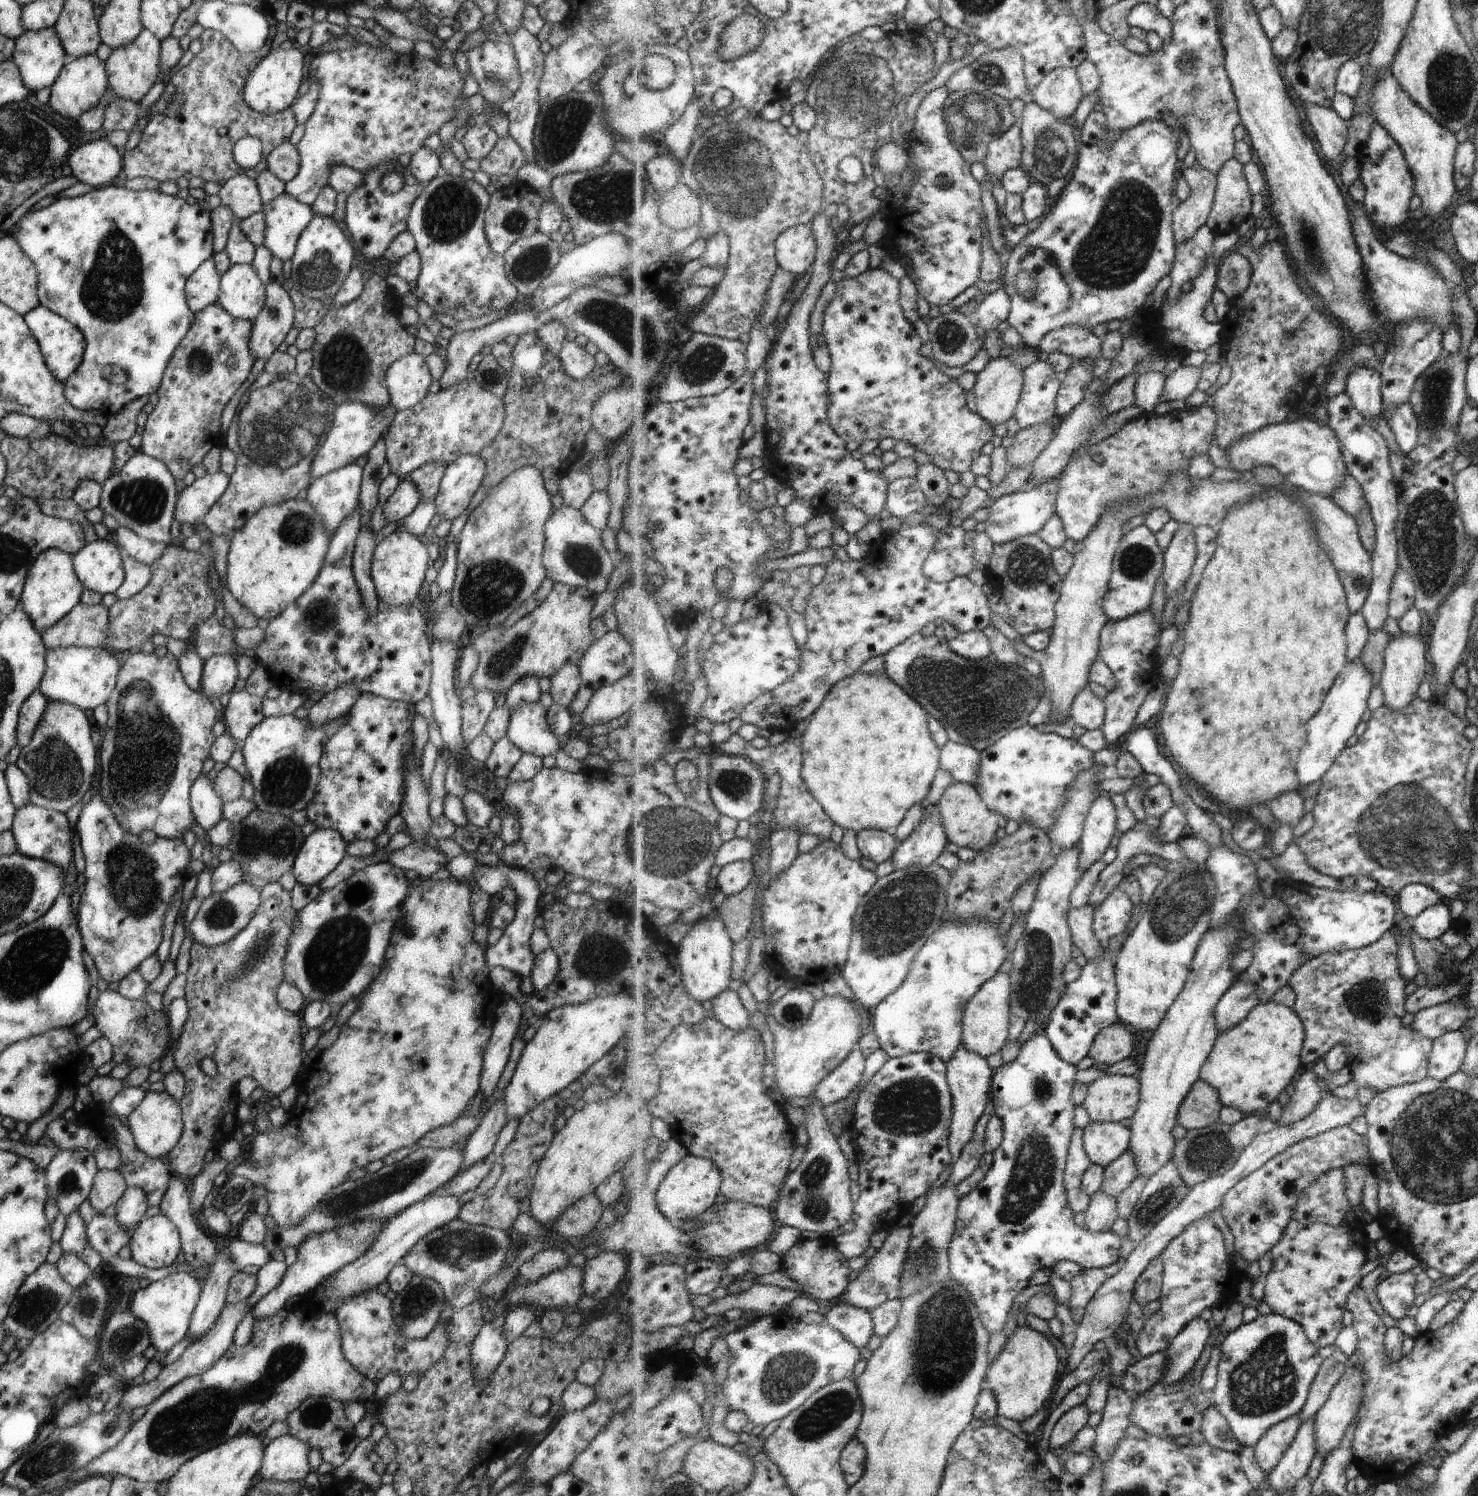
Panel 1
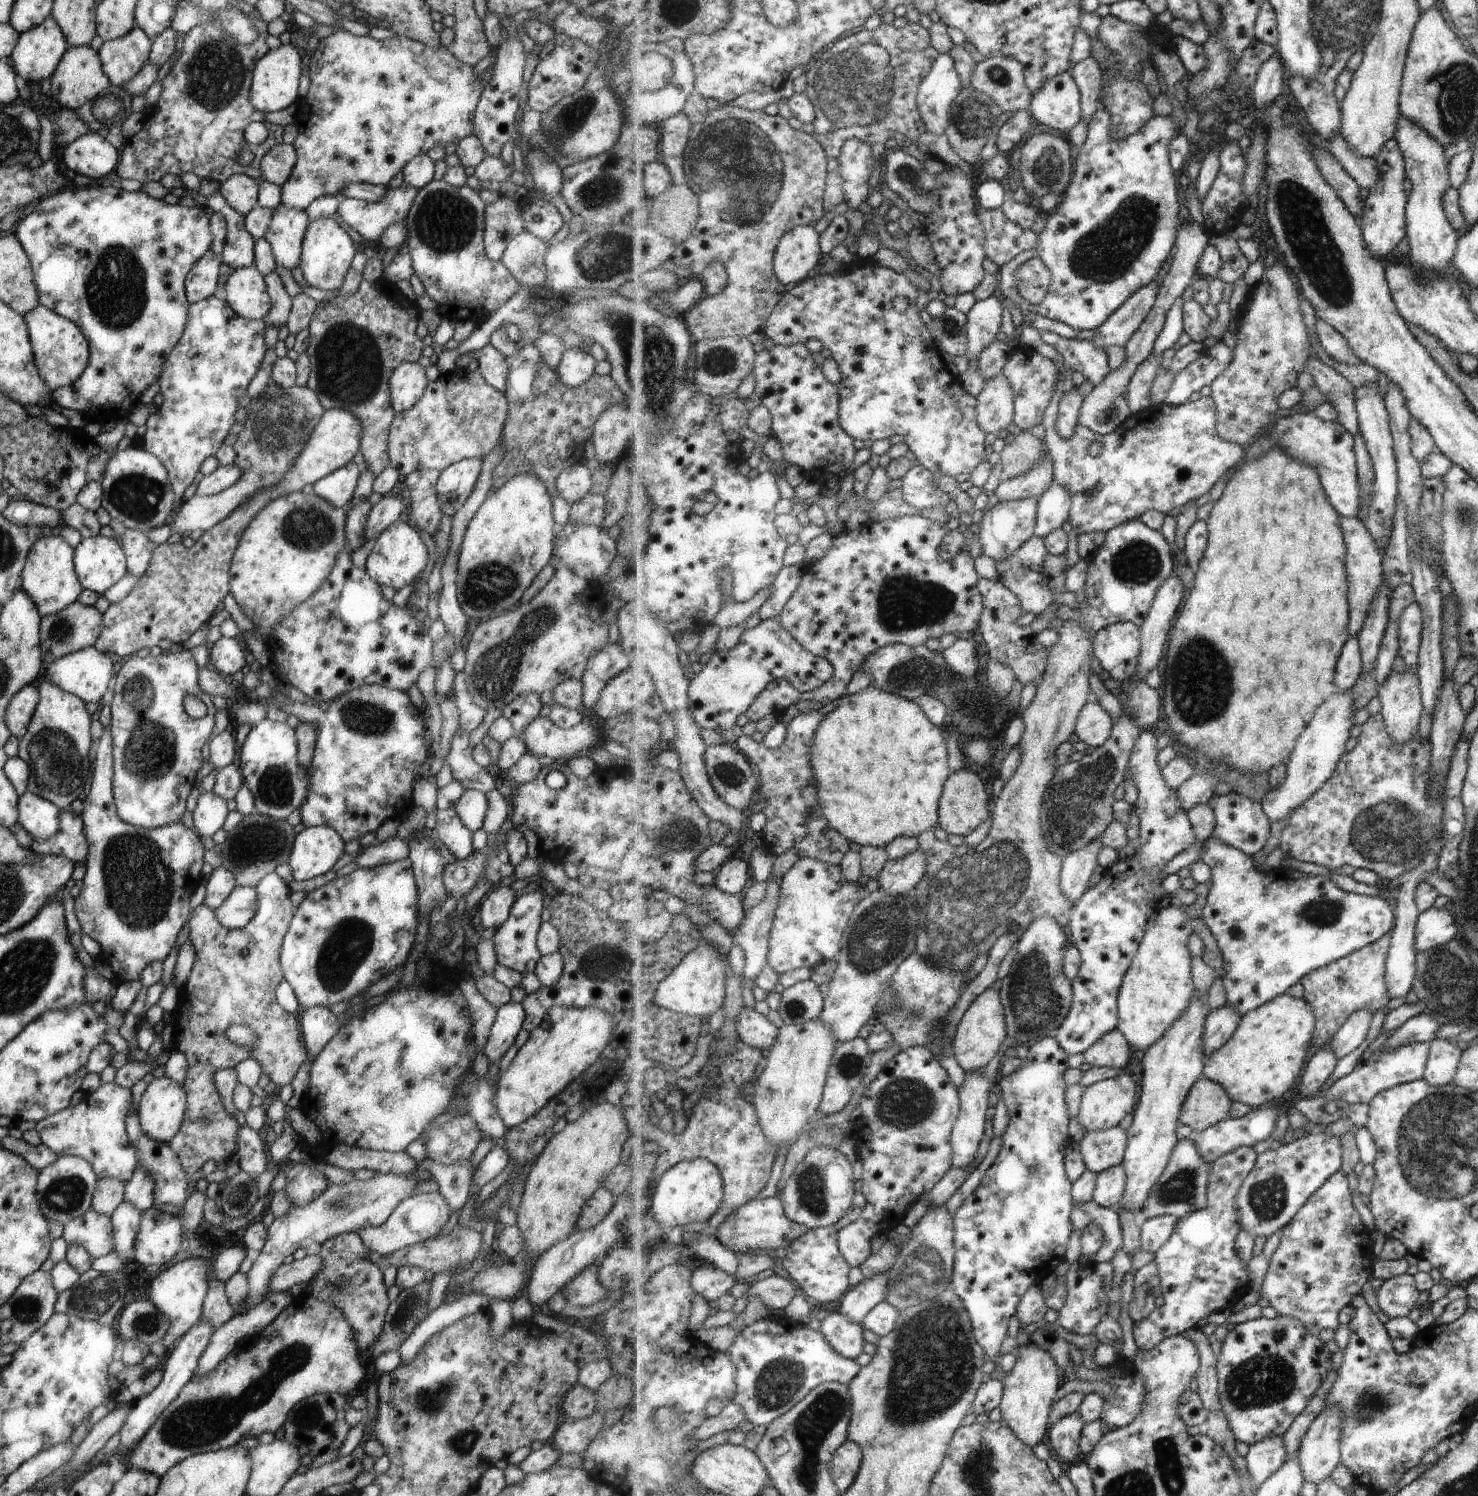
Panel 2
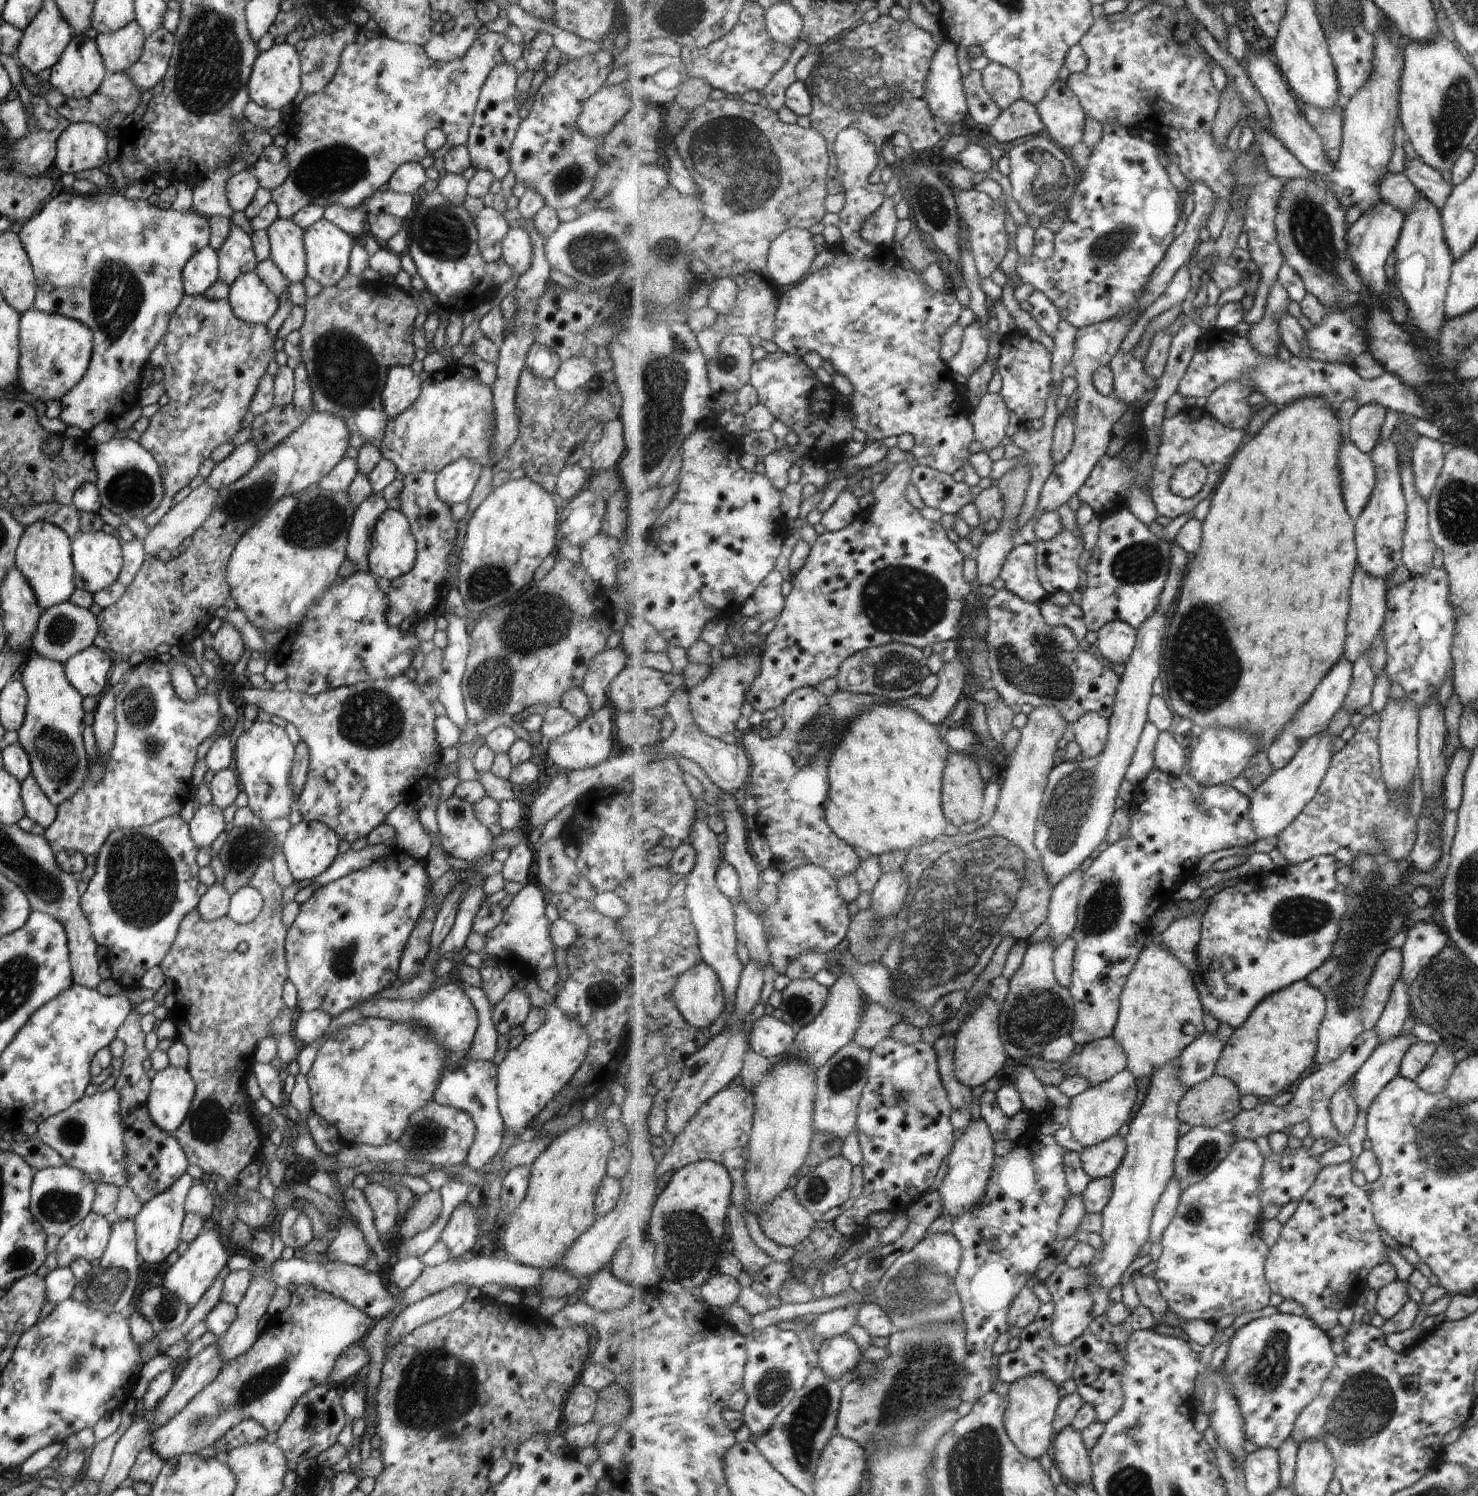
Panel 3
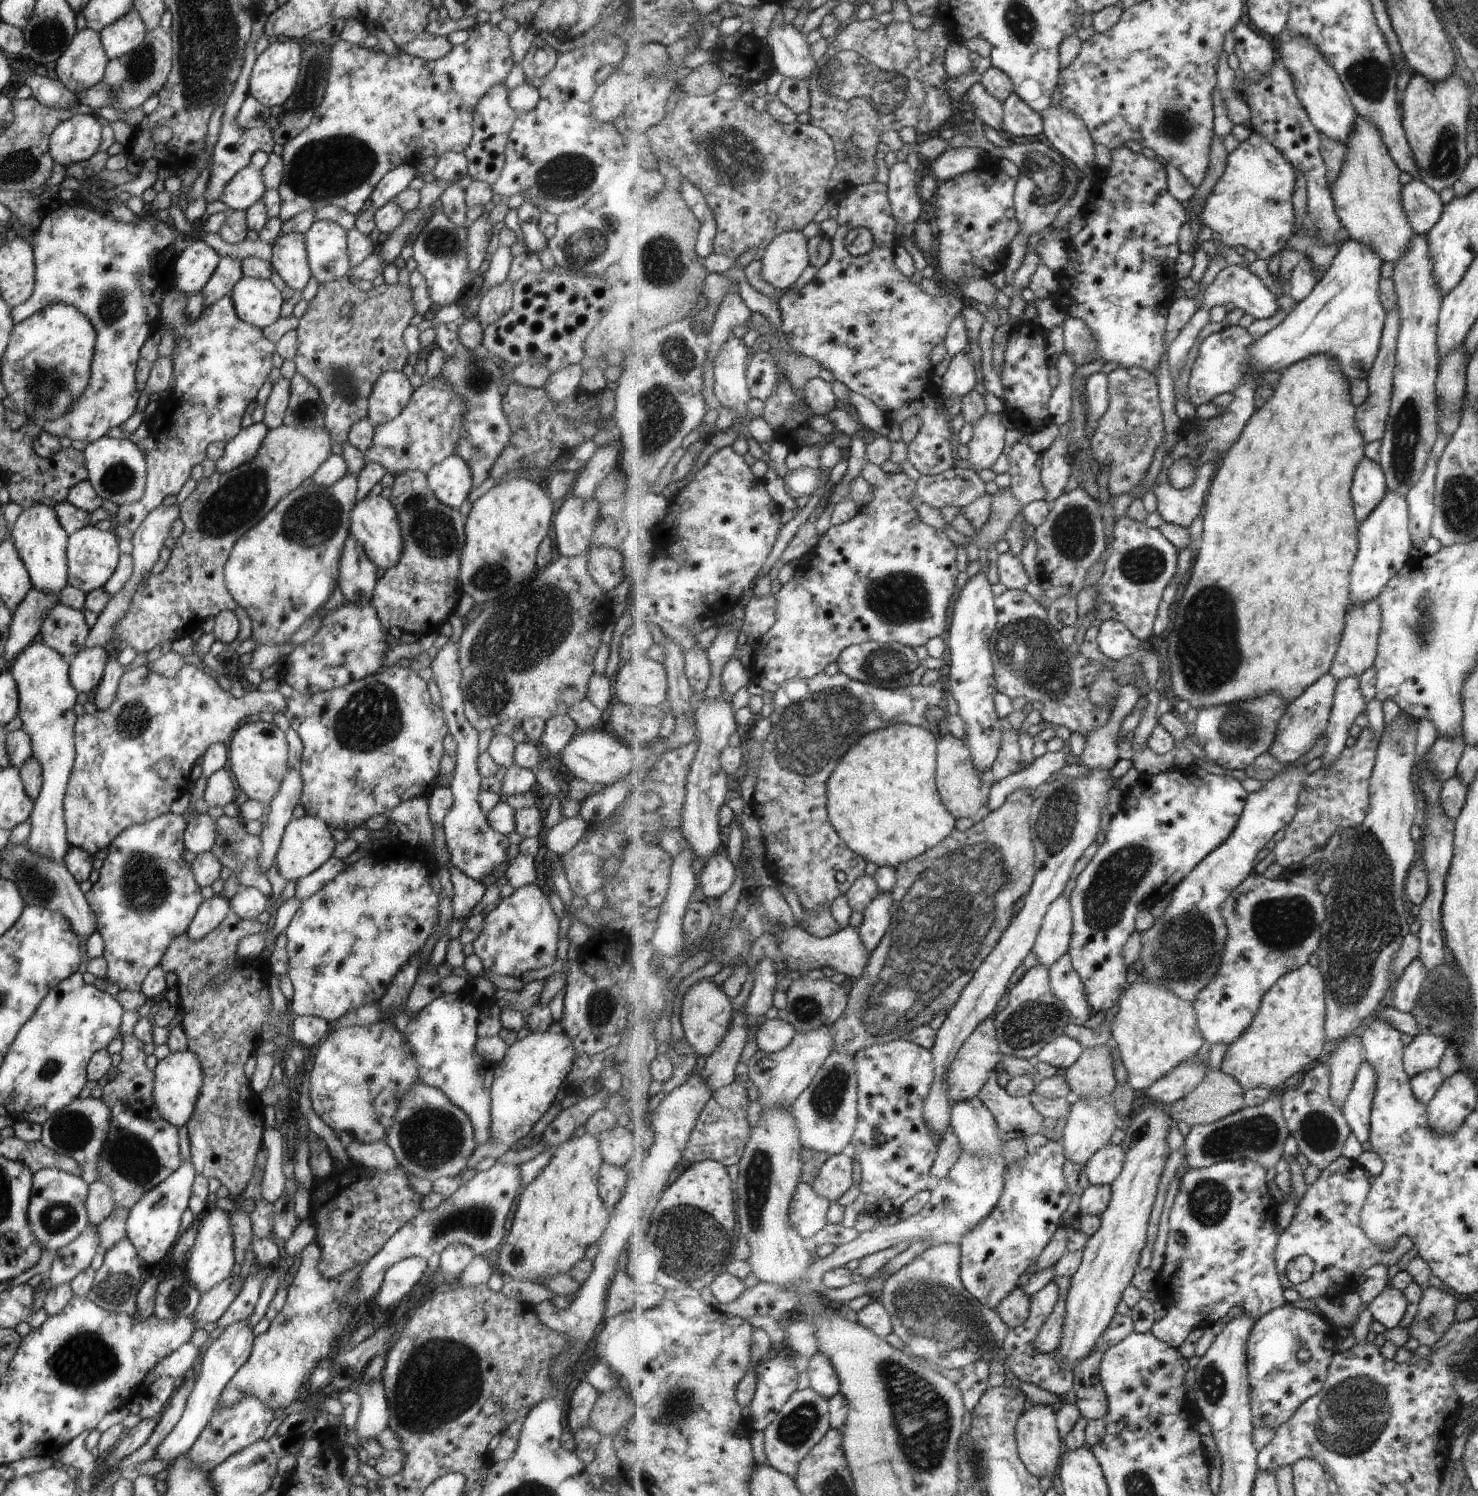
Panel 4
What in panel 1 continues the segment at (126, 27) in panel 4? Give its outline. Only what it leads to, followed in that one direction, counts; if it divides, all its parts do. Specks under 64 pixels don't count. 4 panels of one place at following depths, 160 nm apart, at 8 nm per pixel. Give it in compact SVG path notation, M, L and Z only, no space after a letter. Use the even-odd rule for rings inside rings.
M142 28L131 44L114 48L104 62L106 82L108 87L119 98L124 98L138 104L139 100L156 82L159 70L160 40L157 40L149 30Z

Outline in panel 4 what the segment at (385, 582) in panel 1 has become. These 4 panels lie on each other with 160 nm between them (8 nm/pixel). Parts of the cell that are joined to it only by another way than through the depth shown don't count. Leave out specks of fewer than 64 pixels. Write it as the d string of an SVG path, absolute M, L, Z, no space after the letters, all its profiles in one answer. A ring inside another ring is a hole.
M380 495L365 496L350 510L349 535L361 545L367 558L383 570L390 569L402 555L402 534L393 505Z

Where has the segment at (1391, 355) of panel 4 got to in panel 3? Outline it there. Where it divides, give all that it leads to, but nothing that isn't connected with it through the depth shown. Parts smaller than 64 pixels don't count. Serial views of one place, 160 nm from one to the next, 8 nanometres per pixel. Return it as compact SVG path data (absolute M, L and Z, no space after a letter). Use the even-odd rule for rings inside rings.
M1377 403L1361 407L1346 424L1347 436L1364 453L1371 455L1381 436L1387 409Z

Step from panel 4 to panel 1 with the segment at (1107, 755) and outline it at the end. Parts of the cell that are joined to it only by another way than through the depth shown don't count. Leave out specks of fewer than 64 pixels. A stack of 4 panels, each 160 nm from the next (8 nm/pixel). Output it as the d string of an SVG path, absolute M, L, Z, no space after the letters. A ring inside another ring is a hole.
M1089 687L1083 689L1075 697L1071 709L1072 722L1093 732L1103 728L1106 706L1104 699L1099 699Z

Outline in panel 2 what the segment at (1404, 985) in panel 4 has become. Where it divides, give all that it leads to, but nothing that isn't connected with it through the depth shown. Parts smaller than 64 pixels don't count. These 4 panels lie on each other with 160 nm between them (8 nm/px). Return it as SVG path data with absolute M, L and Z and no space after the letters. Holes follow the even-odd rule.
M1447 907L1428 908L1420 913L1416 924L1416 950L1423 952L1458 937L1459 928Z

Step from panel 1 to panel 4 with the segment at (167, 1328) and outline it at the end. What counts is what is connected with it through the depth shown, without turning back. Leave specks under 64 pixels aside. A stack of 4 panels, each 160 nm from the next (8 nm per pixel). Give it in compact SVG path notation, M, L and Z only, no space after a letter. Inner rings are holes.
M214 1204L209 1205L205 1210L203 1218L199 1220L199 1230L189 1249L189 1259L185 1262L184 1273L187 1282L197 1289L201 1294L207 1292L220 1280L223 1280L231 1272L233 1263L232 1232L228 1221L228 1212L217 1209Z

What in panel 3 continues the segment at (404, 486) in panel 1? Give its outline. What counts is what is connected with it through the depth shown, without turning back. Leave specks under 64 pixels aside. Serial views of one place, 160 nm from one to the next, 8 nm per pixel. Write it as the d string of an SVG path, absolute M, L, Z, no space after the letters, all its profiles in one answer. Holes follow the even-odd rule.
M372 492L355 508L348 530L346 558L357 564L358 570L367 570L371 533L376 519L387 508L381 492Z

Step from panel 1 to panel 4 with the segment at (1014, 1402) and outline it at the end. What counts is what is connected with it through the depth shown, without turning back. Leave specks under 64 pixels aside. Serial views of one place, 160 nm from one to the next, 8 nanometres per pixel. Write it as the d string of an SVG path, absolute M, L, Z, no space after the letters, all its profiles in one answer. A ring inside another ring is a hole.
M1032 1405L1032 1407L1019 1417L1016 1428L1018 1451L1026 1467L1037 1476L1050 1476L1055 1474L1061 1456L1065 1450L1064 1440L1058 1429L1058 1413L1055 1405Z

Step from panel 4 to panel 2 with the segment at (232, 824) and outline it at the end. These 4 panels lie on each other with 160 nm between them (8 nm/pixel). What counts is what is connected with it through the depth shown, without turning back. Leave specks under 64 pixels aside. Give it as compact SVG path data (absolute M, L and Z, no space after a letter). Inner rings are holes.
M274 872L266 874L259 880L259 882L254 886L256 890L256 911L255 914L251 917L251 920L243 927L237 930L229 930L224 926L221 926L217 919L213 918L212 910L207 908L205 905L201 904L194 908L191 912L191 916L188 918L189 922L187 922L187 926L189 926L189 934L188 938L191 940L193 948L194 948L194 961L192 967L189 972L189 976L186 978L184 985L181 989L178 990L178 1001L176 1007L173 1010L173 1022L171 1022L172 1032L173 1032L173 1043L175 1044L175 1048L178 1051L181 1051L184 1059L187 1063L186 1068L186 1077L184 1083L182 1084L184 1090L184 1096L186 1098L185 1112L183 1113L183 1118L181 1121L181 1126L179 1126L179 1130L171 1137L171 1140L167 1142L171 1150L179 1157L181 1166L183 1167L184 1172L188 1177L196 1176L196 1173L200 1173L200 1168L203 1162L209 1159L214 1159L215 1161L222 1159L228 1162L229 1159L233 1159L233 1154L236 1150L236 1132L238 1129L238 1122L224 1109L224 1104L220 1099L219 1093L213 1084L213 1073L217 1069L223 1068L233 1068L239 1061L243 1059L253 1059L259 1064L259 1068L262 1074L268 1076L268 1080L274 1083L274 1086L285 1086L285 1084L289 1084L293 1076L295 1076L295 1072L297 1072L297 1068L301 1066L301 1064L306 1060L306 1048L302 1043L302 1039L300 1038L300 1028L298 1022L298 1014L291 1014L285 1012L276 1001L275 998L275 987L281 979L283 979L282 970L279 964L279 955L280 948L282 945L282 938L284 934L288 931L288 924L291 920L291 917L294 915L296 908L291 905L291 901L289 895L291 893L287 883L279 878ZM233 1025L243 1025L249 1027L256 1034L256 1041L254 1045L248 1049L246 1046L241 1046L235 1044L233 1041L227 1040L225 1036L225 1031L233 1026Z

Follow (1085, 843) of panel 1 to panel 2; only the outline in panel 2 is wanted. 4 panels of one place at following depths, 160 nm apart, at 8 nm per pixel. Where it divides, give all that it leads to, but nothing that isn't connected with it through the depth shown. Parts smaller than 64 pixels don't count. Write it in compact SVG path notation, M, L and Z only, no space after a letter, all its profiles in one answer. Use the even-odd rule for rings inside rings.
M1099 837L1086 847L1069 854L1062 864L1062 889L1069 900L1079 900L1091 883L1093 870L1099 866L1099 852L1103 850L1103 842Z

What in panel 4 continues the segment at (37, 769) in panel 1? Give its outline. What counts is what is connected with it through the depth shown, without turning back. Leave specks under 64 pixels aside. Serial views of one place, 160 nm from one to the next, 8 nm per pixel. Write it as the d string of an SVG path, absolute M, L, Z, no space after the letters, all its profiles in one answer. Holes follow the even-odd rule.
M31 642L19 651L9 662L7 670L13 677L18 692L18 711L22 725L21 730L29 736L32 757L37 760L42 770L42 785L37 798L32 803L29 813L30 833L25 840L27 848L32 853L49 857L55 862L63 862L64 854L70 847L66 839L66 826L63 818L62 800L66 784L72 769L75 756L74 722L76 715L71 712L75 704L76 690L71 686L68 677L68 659L62 657L55 649L40 642Z

